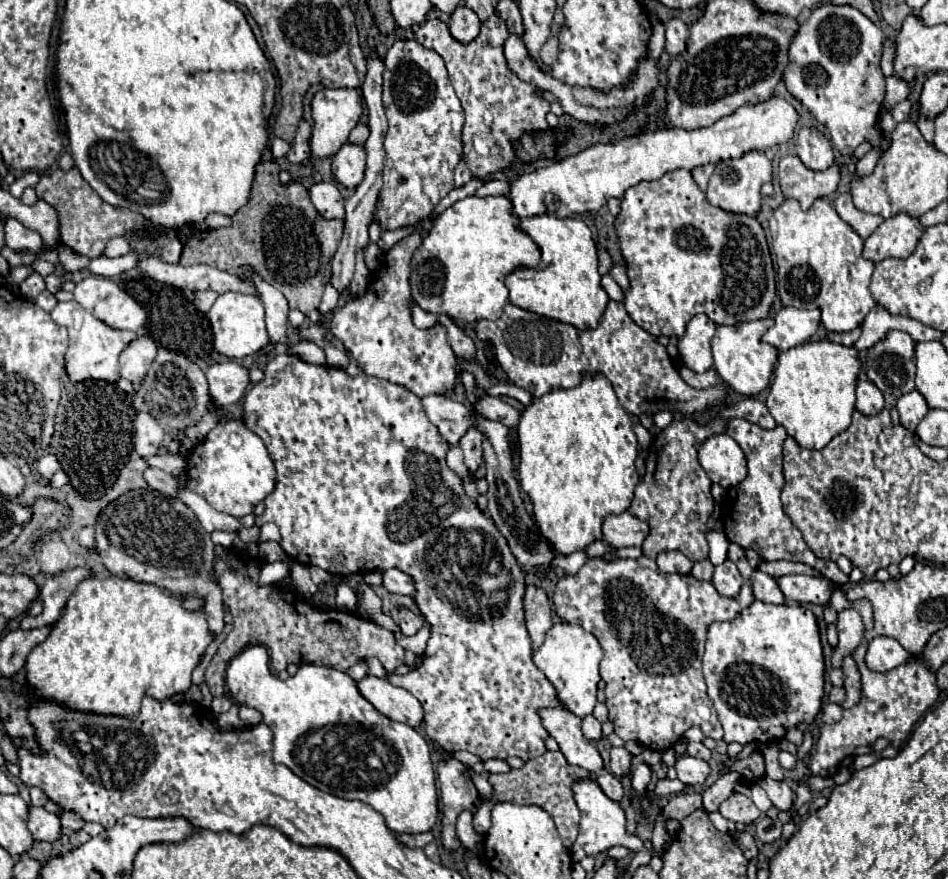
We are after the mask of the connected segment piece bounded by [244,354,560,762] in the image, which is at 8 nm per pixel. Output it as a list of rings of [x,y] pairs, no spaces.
[[[282,354],[276,356],[274,360],[268,362],[264,370],[264,378],[252,386],[252,390],[244,398],[244,424],[258,434],[266,448],[268,454],[274,462],[276,468],[276,488],[274,492],[264,500],[266,510],[262,516],[256,518],[254,526],[262,526],[264,522],[274,522],[280,530],[280,546],[286,552],[288,558],[296,560],[298,564],[304,566],[318,566],[334,576],[348,576],[348,574],[360,574],[360,572],[372,572],[372,570],[384,570],[384,568],[398,568],[404,574],[408,574],[414,580],[414,602],[420,608],[420,614],[424,622],[430,626],[430,638],[426,652],[422,656],[422,664],[404,674],[404,676],[390,676],[388,680],[394,686],[400,686],[408,690],[412,696],[420,700],[424,706],[424,728],[430,740],[436,740],[446,752],[458,752],[466,750],[476,754],[482,762],[490,758],[506,760],[508,756],[518,756],[524,762],[530,758],[540,756],[546,752],[544,742],[548,738],[548,732],[544,730],[536,710],[544,706],[560,706],[558,700],[554,700],[554,688],[550,688],[550,682],[542,672],[532,662],[532,640],[526,630],[524,622],[524,592],[526,592],[526,582],[524,582],[524,572],[518,566],[516,558],[512,556],[506,538],[500,534],[496,524],[464,494],[462,480],[456,472],[452,472],[446,466],[446,452],[448,452],[448,442],[442,438],[438,428],[428,422],[428,416],[420,404],[420,398],[414,396],[410,390],[390,384],[388,380],[380,380],[376,376],[368,374],[358,374],[358,376],[348,376],[340,368],[332,366],[314,366],[308,364],[294,354]]]

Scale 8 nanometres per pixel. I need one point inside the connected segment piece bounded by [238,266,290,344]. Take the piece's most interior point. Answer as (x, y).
(276, 305)

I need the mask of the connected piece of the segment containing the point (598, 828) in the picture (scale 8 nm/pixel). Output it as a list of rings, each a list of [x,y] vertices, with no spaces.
[[[580,780],[578,784],[574,784],[574,800],[580,808],[582,820],[580,820],[580,830],[578,830],[578,840],[574,842],[574,846],[570,848],[572,860],[580,862],[586,856],[598,856],[602,852],[606,852],[612,846],[624,846],[632,852],[638,852],[642,848],[642,840],[634,834],[628,834],[624,828],[624,812],[620,808],[618,802],[610,800],[596,782],[592,780]]]

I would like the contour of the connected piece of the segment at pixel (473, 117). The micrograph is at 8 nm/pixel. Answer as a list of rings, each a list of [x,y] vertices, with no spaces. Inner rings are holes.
[[[496,14],[482,22],[482,30],[468,46],[454,42],[448,26],[442,20],[426,20],[416,30],[416,42],[428,50],[442,56],[450,82],[462,102],[466,124],[462,130],[464,160],[476,178],[484,178],[496,170],[504,170],[514,162],[514,142],[532,130],[546,130],[546,114],[550,112],[550,102],[538,96],[538,88],[520,80],[506,64],[502,44],[510,36],[506,22]]]

